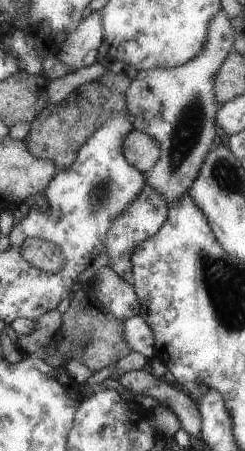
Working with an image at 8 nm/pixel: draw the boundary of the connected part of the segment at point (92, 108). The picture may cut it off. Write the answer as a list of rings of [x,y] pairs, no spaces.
[[[91,81],[74,88],[62,101],[50,105],[37,115],[31,130],[25,137],[28,149],[38,159],[51,159],[57,163],[59,172],[66,171],[76,162],[81,147],[100,130],[101,126],[117,115],[129,115],[127,92]]]

